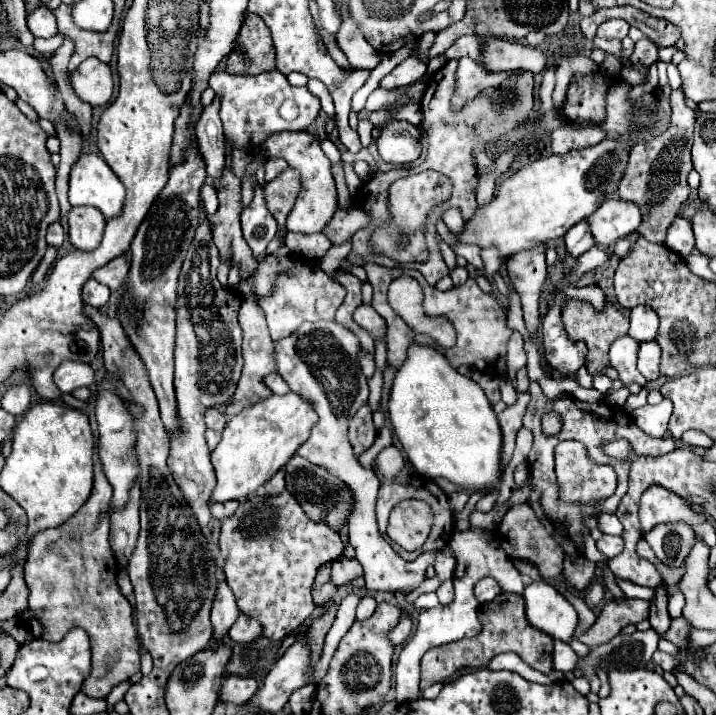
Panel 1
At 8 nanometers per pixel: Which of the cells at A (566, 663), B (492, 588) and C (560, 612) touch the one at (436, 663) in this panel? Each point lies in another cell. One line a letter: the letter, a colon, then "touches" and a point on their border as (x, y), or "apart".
A: touches (552, 653)
B: touches (492, 599)
C: touches (531, 624)

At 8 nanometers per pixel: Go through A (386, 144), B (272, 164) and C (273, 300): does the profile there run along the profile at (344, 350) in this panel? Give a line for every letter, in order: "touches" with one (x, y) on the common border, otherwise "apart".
A: apart
B: apart
C: touches (301, 324)

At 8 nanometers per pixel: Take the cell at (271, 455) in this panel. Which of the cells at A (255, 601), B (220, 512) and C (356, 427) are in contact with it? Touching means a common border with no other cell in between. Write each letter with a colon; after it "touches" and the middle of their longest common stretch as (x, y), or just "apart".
A: touches (248, 495)
B: touches (226, 501)
C: apart

